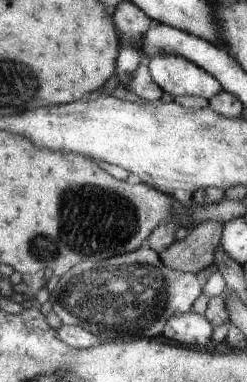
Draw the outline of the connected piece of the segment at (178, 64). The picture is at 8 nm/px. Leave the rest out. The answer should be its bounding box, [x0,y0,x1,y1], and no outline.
[146,53,222,100]

